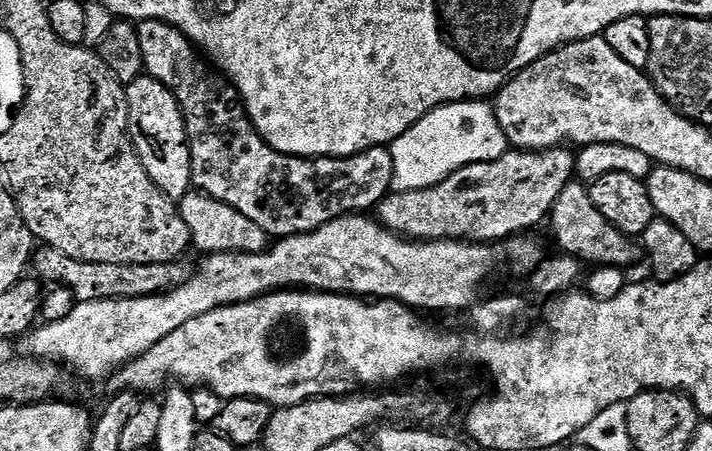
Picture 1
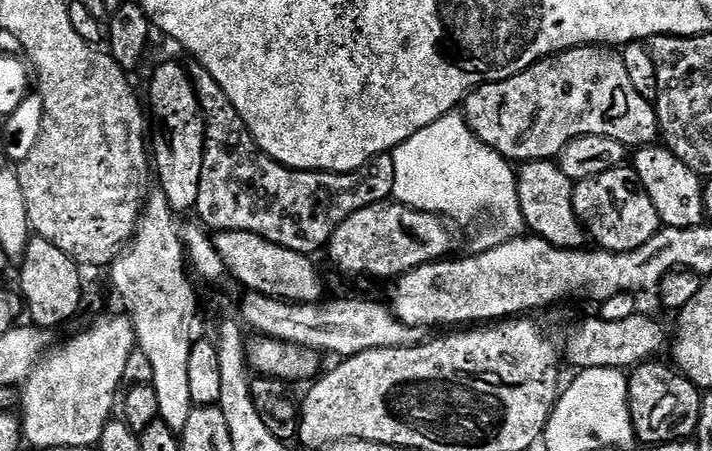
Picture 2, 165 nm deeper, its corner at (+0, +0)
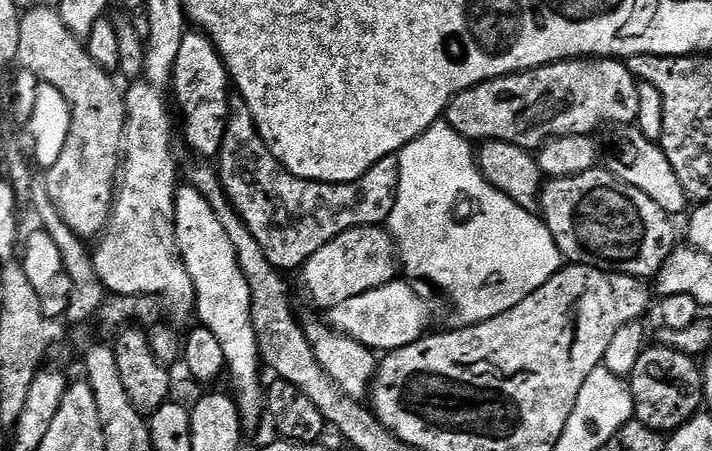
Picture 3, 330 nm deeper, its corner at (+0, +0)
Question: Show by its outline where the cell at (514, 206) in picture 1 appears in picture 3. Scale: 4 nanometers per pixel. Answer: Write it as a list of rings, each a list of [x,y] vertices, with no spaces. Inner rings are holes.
[[[380,226],[371,228],[351,228],[338,238],[331,240],[318,254],[306,260],[299,273],[308,296],[320,308],[331,310],[342,306],[358,294],[378,290],[378,286],[389,284],[398,276],[398,249],[392,233]],[[397,268],[397,272],[396,272]],[[301,275],[301,276],[300,276]]]

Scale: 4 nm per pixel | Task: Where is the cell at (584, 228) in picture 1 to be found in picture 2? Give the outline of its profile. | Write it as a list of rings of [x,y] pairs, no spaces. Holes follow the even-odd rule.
[[[529,160],[521,168],[524,169],[519,169],[516,189],[527,231],[533,236],[541,236],[546,242],[559,248],[583,249],[586,233],[574,210],[574,182],[566,178],[559,163],[552,160]]]

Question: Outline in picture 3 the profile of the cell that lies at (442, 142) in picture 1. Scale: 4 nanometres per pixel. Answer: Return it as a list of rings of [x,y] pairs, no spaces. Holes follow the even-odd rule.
[[[441,118],[431,124],[418,138],[414,138],[414,142],[406,145],[398,155],[400,158],[400,185],[394,202],[394,210],[386,222],[387,231],[392,233],[392,238],[396,241],[403,271],[405,268],[410,275],[417,276],[420,280],[429,280],[434,287],[448,292],[449,298],[452,299],[452,308],[456,311],[455,323],[457,325],[484,324],[490,318],[498,318],[502,314],[506,314],[511,308],[518,306],[518,302],[530,298],[530,294],[534,294],[534,290],[546,286],[546,282],[550,282],[550,278],[554,278],[554,274],[560,271],[562,257],[543,219],[539,215],[528,212],[522,206],[518,206],[510,198],[506,198],[506,194],[502,194],[484,177],[480,172],[478,156],[473,145],[462,134],[458,134],[458,130],[450,127],[447,119]]]

